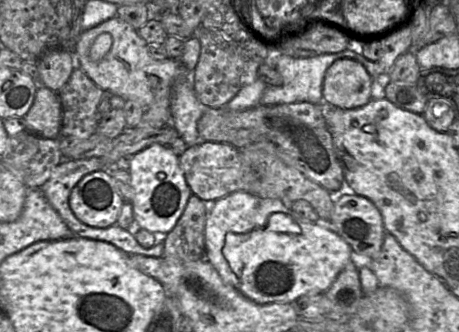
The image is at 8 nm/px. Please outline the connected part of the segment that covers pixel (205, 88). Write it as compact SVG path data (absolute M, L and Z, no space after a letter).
M199 28L193 35L200 40L201 53L193 71L193 87L201 104L210 108L224 108L236 96L241 88L241 77L244 72L243 57L220 48L210 37L209 30Z

